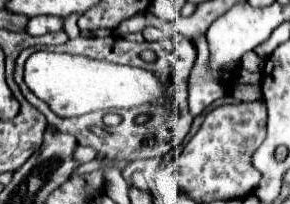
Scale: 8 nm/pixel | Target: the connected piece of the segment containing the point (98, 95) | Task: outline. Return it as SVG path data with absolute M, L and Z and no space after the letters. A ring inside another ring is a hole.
M37 51L25 61L25 85L43 99L51 111L59 117L77 117L99 109L129 109L137 107L141 103L153 103L157 99L167 99L167 93L163 91L163 85L157 83L155 75L151 71L129 67L129 65L117 65L107 61L95 61L81 55L67 55L67 53L49 53L49 51Z

